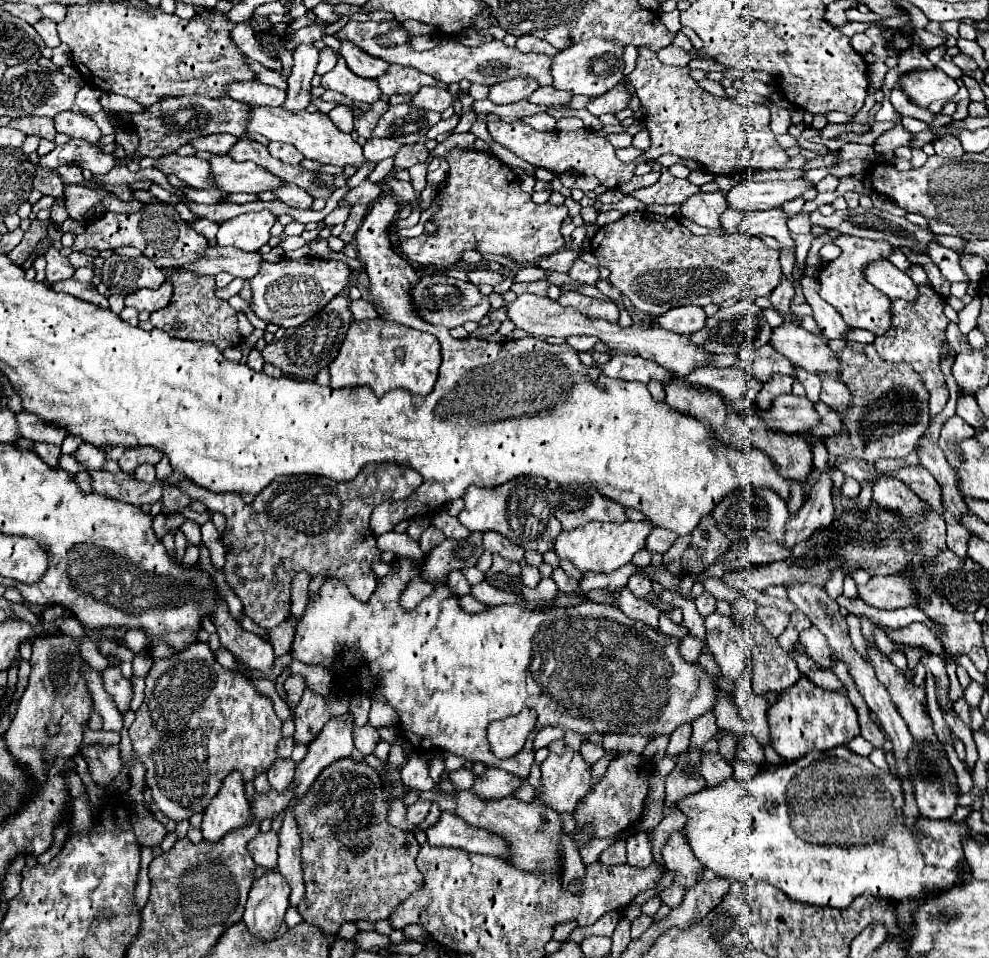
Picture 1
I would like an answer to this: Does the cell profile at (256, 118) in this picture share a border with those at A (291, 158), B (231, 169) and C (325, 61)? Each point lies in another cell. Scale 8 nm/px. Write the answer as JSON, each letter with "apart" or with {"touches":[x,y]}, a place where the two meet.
{"A":{"touches":[290,144]},"B":"apart","C":"apart"}

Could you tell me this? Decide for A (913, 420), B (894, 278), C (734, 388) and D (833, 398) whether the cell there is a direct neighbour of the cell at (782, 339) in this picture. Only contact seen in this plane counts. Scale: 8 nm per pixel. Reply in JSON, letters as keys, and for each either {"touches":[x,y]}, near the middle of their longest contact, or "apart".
{"A":{"touches":[837,365]},"B":"apart","C":"apart","D":{"touches":[828,373]}}

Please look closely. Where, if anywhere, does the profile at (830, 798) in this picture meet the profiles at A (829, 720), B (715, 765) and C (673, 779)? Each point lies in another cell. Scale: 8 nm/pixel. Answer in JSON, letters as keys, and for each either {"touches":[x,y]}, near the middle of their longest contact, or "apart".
{"A":{"touches":[814,750]},"B":{"touches":[720,783]},"C":{"touches":[688,794]}}

